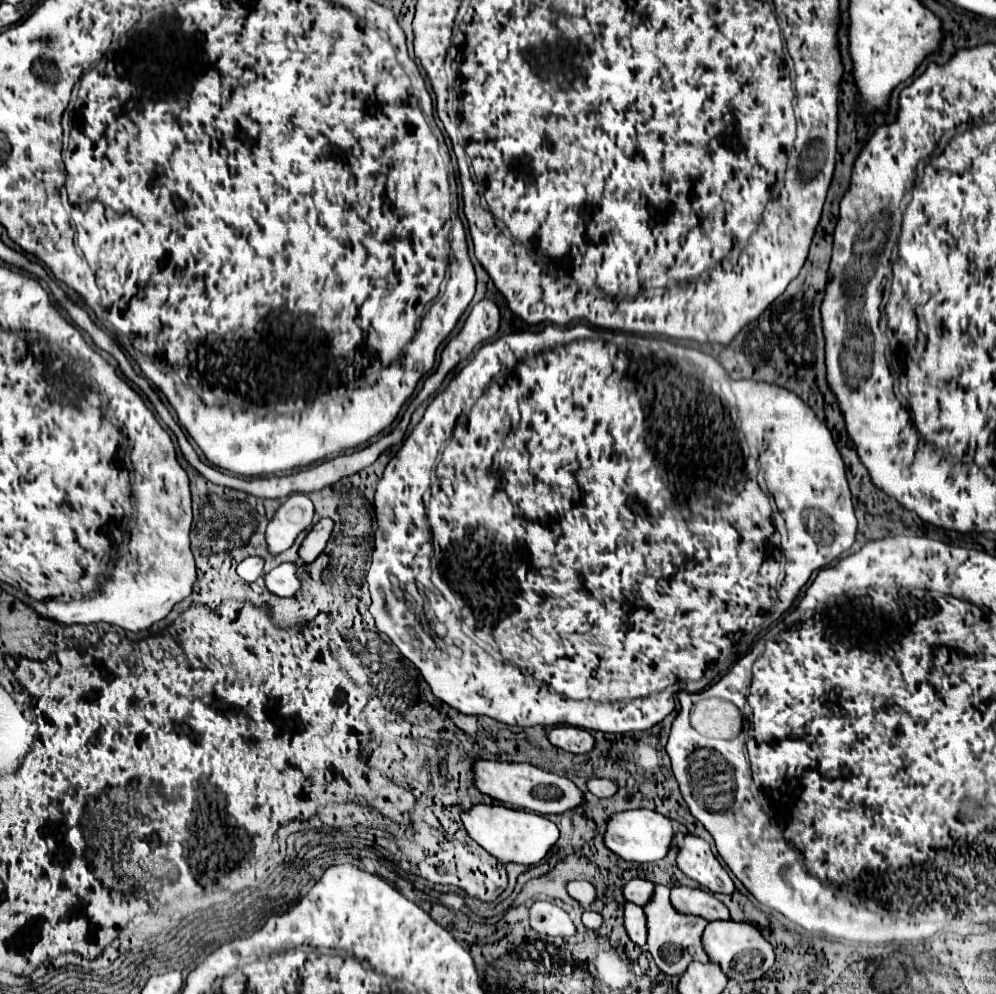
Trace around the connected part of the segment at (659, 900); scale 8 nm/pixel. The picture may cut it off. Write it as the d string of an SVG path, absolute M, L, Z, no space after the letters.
M655 885L651 899L643 905L643 913L647 919L647 951L651 953L657 967L667 975L681 975L685 973L687 965L691 961L707 963L705 951L701 949L701 933L705 929L705 921L701 917L689 917L677 913L669 905L669 887L667 885Z

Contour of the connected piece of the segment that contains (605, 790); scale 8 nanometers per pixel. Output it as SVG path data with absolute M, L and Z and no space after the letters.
M589 779L587 789L595 797L611 797L611 795L615 795L617 785L613 781L609 781L609 779Z

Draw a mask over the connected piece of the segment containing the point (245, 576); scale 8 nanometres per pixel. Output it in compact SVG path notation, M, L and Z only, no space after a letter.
M247 557L245 561L241 561L237 565L237 575L247 583L257 581L261 577L261 573L263 573L263 561L259 557Z

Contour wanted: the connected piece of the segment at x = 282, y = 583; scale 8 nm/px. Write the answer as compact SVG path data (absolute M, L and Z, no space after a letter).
M281 563L279 567L265 573L265 589L277 597L293 597L301 587L297 579L297 563Z

